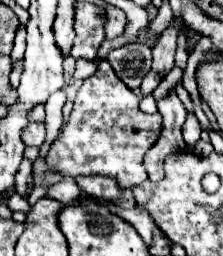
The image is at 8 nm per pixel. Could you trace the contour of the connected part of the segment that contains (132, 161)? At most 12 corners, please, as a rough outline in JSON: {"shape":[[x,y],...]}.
{"shape":[[106,59],[78,89],[46,163],[64,177],[146,181],[160,113]]}

